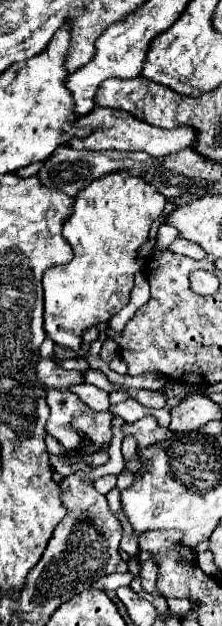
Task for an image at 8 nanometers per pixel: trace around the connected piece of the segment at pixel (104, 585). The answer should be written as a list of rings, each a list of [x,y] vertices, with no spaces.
[[[126,572],[126,574],[108,574],[96,582],[92,582],[94,588],[100,588],[100,590],[118,590],[122,586],[128,586],[132,580],[132,574]]]

